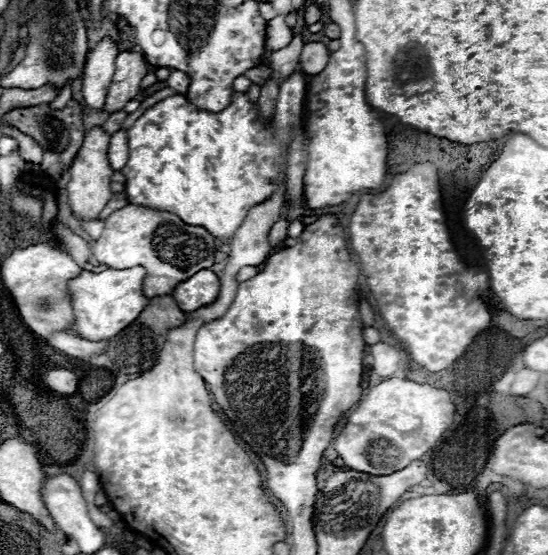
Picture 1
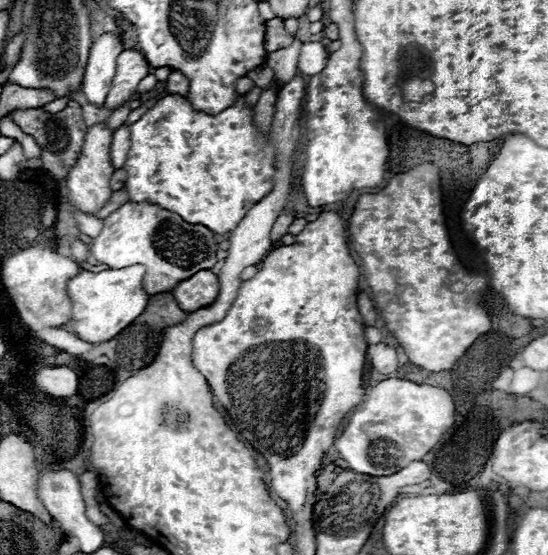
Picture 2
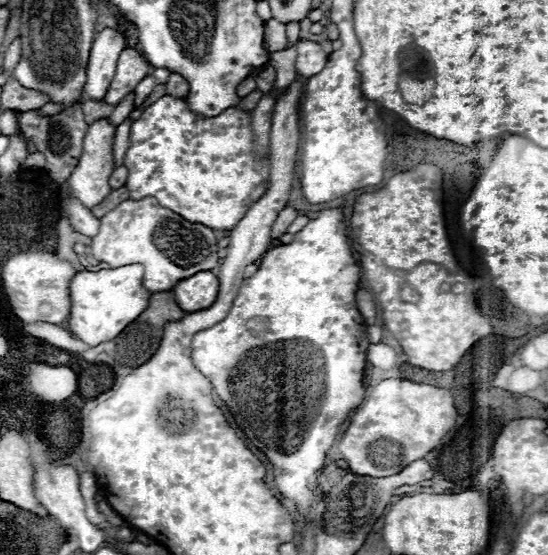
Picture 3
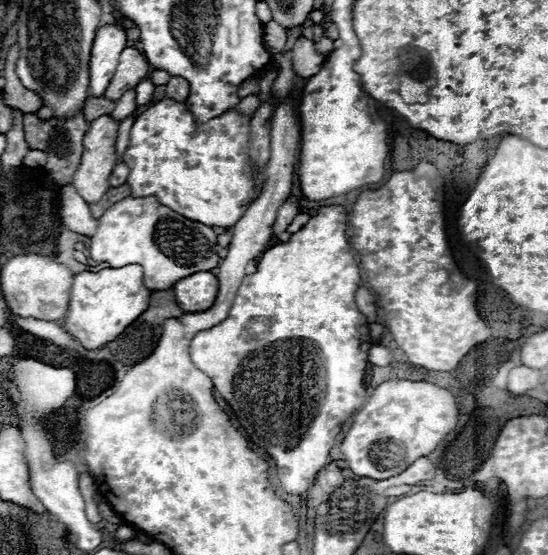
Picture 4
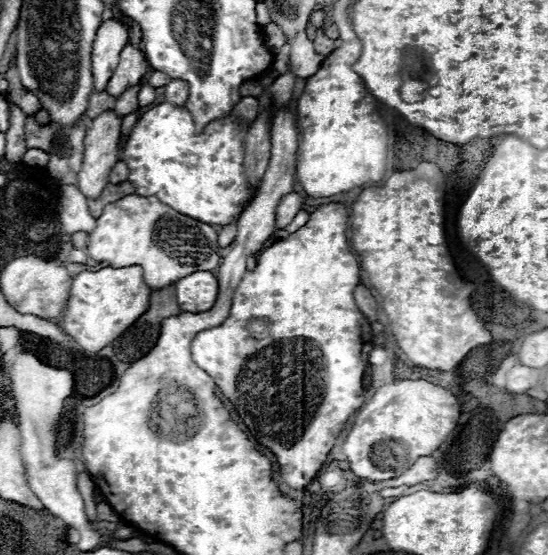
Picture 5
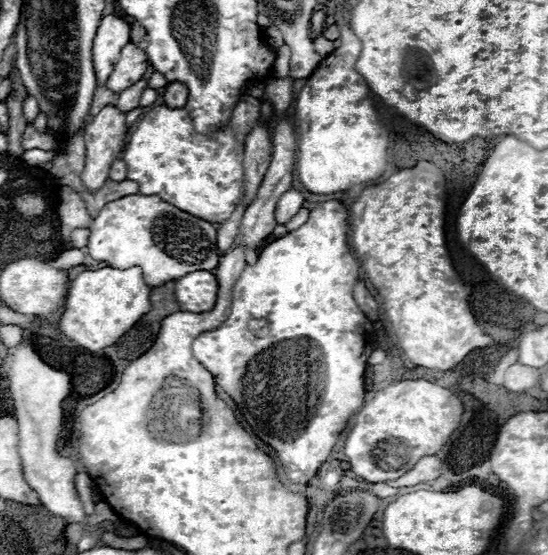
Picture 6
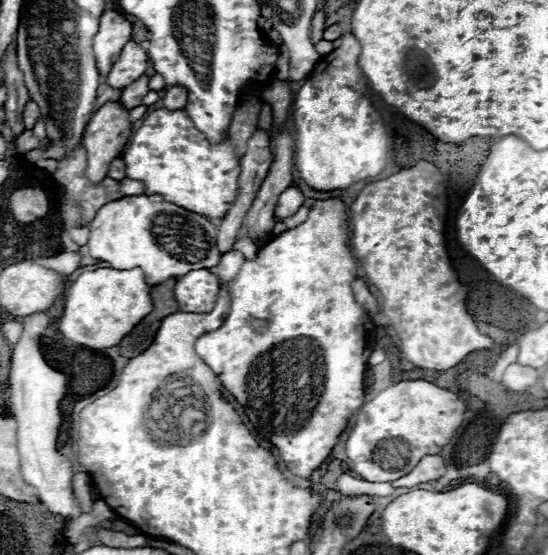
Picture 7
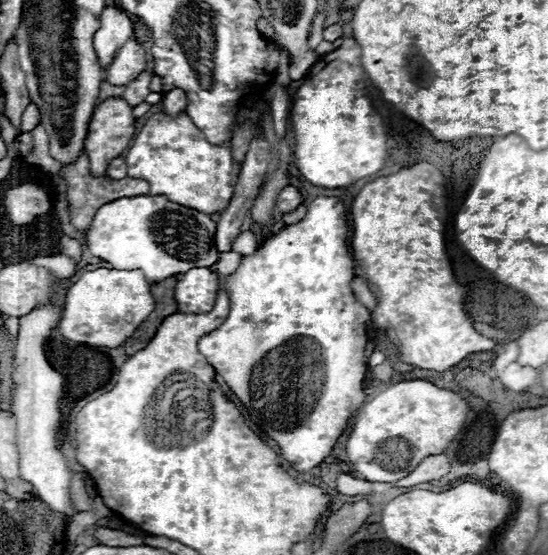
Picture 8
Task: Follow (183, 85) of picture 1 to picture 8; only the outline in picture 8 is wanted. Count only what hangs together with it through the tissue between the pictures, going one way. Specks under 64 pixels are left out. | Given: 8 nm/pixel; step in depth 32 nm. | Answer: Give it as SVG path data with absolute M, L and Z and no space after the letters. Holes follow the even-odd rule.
M174 88L170 92L164 94L164 110L168 114L178 114L178 112L184 112L186 110L186 92L180 90L180 88Z

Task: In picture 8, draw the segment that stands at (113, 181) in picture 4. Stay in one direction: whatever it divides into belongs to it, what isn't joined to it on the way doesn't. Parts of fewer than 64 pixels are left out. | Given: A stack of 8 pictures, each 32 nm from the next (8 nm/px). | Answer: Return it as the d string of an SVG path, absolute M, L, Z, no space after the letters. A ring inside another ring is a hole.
M122 156L114 158L114 160L108 164L108 170L106 170L106 174L108 174L110 178L114 178L114 180L120 180L120 178L124 178L124 176L126 176L126 162L124 162L124 158L122 158Z

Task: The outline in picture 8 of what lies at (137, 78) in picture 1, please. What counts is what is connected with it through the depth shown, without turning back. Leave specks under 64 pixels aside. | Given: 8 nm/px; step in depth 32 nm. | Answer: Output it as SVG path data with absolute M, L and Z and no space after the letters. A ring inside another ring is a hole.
M130 38L118 52L118 58L114 58L114 62L108 66L106 80L114 86L126 86L132 80L136 80L144 70L146 70L146 52L142 44Z

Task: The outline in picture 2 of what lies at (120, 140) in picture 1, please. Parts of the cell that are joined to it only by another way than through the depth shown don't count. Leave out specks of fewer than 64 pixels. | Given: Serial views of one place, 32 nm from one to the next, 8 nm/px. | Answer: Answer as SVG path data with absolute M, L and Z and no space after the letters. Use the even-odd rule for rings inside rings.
M120 126L114 136L112 136L112 144L110 144L110 160L112 160L112 166L114 170L122 168L124 162L126 162L126 156L128 156L128 148L130 148L130 130L128 126Z

